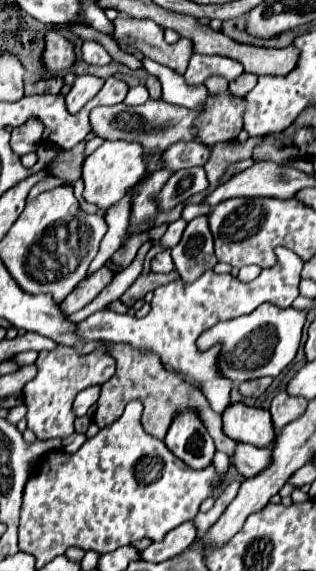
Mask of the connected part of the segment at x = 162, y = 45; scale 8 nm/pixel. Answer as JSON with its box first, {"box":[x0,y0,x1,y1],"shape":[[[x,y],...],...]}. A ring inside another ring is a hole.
{"box":[114,17,192,75],"shape":[[[118,17],[114,21],[114,39],[140,51],[152,61],[170,67],[178,75],[184,75],[192,57],[192,43],[188,39],[180,39],[178,43],[168,45],[164,41],[164,29],[150,19]]]}

